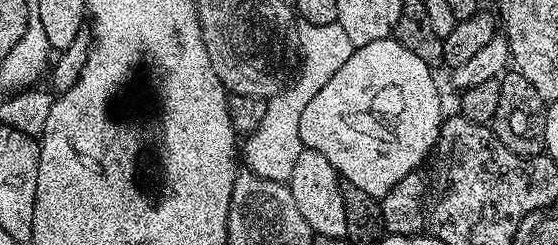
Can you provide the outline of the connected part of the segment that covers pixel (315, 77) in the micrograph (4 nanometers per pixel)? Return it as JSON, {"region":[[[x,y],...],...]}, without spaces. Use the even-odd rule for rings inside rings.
{"region":[[[337,22],[332,24],[308,24],[299,23],[300,34],[300,71],[290,87],[283,90],[279,96],[272,96],[266,100],[264,118],[255,132],[245,137],[246,152],[244,148],[244,164],[249,171],[256,173],[265,180],[289,181],[291,158],[303,151],[300,130],[300,114],[316,94],[324,87],[324,82],[348,62],[348,58],[354,52],[354,44],[344,34],[342,27]]]}

